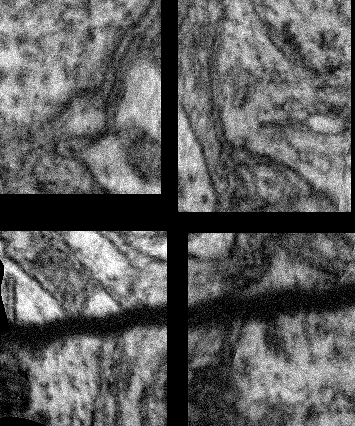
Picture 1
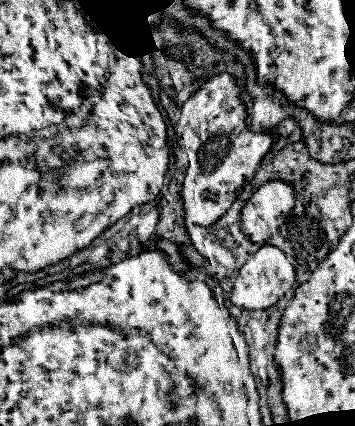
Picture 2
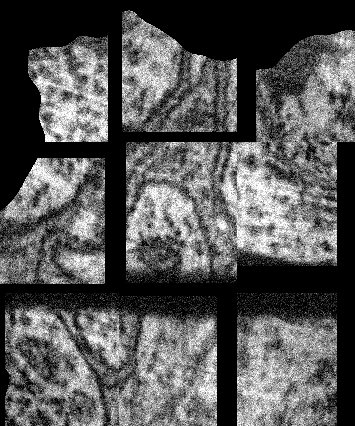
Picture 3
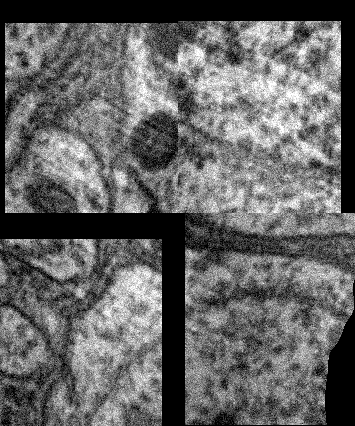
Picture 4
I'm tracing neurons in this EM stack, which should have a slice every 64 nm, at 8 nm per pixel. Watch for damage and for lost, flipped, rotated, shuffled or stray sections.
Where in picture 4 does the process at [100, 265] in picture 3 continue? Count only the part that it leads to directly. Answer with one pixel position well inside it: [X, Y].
[55, 203]

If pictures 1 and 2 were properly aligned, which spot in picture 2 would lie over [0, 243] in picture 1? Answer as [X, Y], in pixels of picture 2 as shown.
[352, 210]

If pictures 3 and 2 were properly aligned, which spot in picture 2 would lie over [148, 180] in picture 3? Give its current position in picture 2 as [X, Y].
[231, 68]

